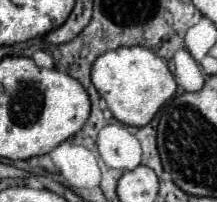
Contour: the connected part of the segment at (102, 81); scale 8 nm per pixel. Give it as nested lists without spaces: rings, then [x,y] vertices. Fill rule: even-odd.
[[[118,47],[100,55],[92,67],[92,83],[106,101],[114,119],[132,127],[148,125],[178,87],[168,63],[146,47]]]

